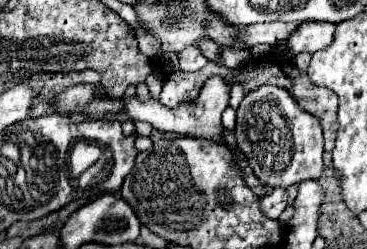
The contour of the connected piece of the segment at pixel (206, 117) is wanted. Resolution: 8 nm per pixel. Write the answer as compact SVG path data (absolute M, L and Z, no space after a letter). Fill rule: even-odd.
M210 77L210 79L206 81L202 93L200 93L198 103L192 103L192 105L180 105L180 107L176 107L176 109L166 109L164 105L160 105L160 101L150 99L150 101L142 103L142 101L138 101L136 97L132 97L130 101L124 101L124 99L122 99L122 103L124 103L124 113L128 113L128 115L130 115L132 119L136 119L136 121L146 121L146 123L150 123L154 129L158 129L158 131L162 131L162 133L170 131L170 133L176 133L176 135L182 135L182 137L198 137L198 139L208 139L208 141L226 145L228 151L230 151L230 155L232 155L232 165L242 171L242 177L244 177L244 181L248 183L248 187L252 187L252 191L254 191L258 197L264 197L266 193L264 193L264 189L262 189L262 183L260 183L258 177L252 173L250 165L246 163L244 153L238 149L236 137L222 127L222 111L228 107L228 97L230 97L230 91L228 91L228 85L224 83L224 79L222 79L222 77Z

